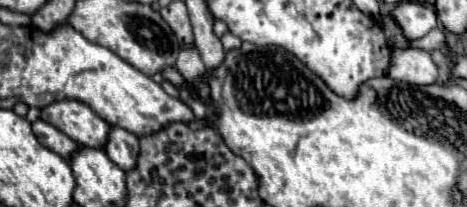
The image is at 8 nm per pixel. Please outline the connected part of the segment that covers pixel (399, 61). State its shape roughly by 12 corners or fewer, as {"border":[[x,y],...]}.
{"border":[[393,49],[389,77],[431,85],[439,69],[425,49]]}

